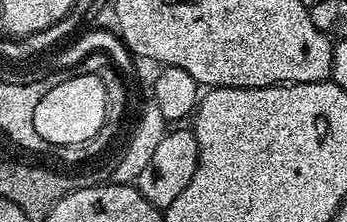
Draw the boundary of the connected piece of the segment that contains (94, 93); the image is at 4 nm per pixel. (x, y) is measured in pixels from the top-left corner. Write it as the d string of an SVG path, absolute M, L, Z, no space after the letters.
M84 74L50 89L33 112L37 136L50 144L79 146L98 136L106 124L106 90L97 74Z

